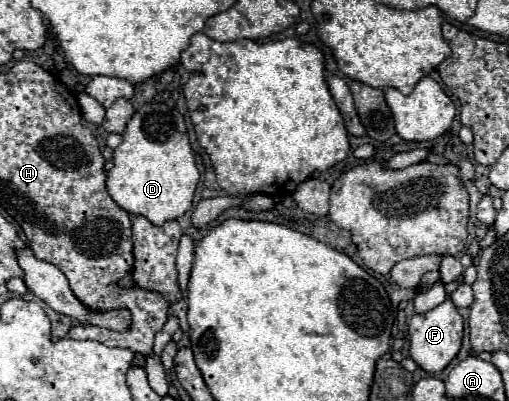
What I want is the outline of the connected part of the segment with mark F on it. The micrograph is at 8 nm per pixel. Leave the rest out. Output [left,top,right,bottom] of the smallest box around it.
[408,298,464,374]

